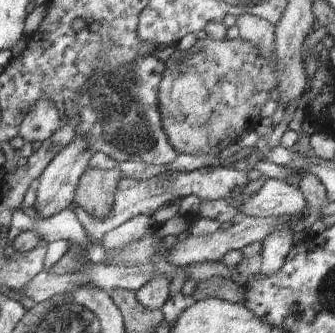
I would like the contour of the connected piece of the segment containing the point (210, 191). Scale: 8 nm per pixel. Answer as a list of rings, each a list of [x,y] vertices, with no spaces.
[[[205,166],[204,168],[196,169],[188,172],[175,172],[166,178],[163,174],[153,176],[149,179],[138,180],[131,178],[121,173],[116,185],[114,193],[114,207],[111,213],[104,219],[98,220],[89,215],[84,209],[77,208],[74,212],[79,218],[81,225],[85,228],[93,243],[100,243],[101,238],[108,231],[111,231],[117,226],[123,225],[135,216],[144,215],[151,217],[159,207],[163,207],[165,203],[173,199],[183,199],[190,195],[196,195],[203,200],[217,200],[220,197],[227,197],[231,191],[244,191],[245,185],[249,183],[245,172],[232,169],[227,166]]]

